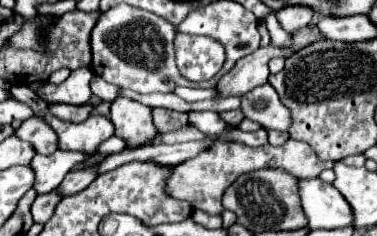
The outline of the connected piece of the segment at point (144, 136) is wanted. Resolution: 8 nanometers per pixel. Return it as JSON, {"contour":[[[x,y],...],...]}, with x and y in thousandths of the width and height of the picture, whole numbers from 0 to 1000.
{"contour":[[[313,415],[297,432],[297,517],[308,542],[302,568],[329,585],[334,619],[377,619],[419,568],[403,508],[403,458],[340,415]]]}

